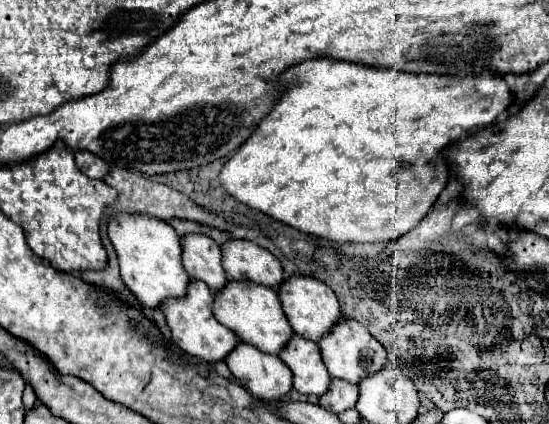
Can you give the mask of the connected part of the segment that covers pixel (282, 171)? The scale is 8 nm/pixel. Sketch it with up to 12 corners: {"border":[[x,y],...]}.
{"border":[[330,58],[224,164],[238,202],[390,242],[504,78]]}

